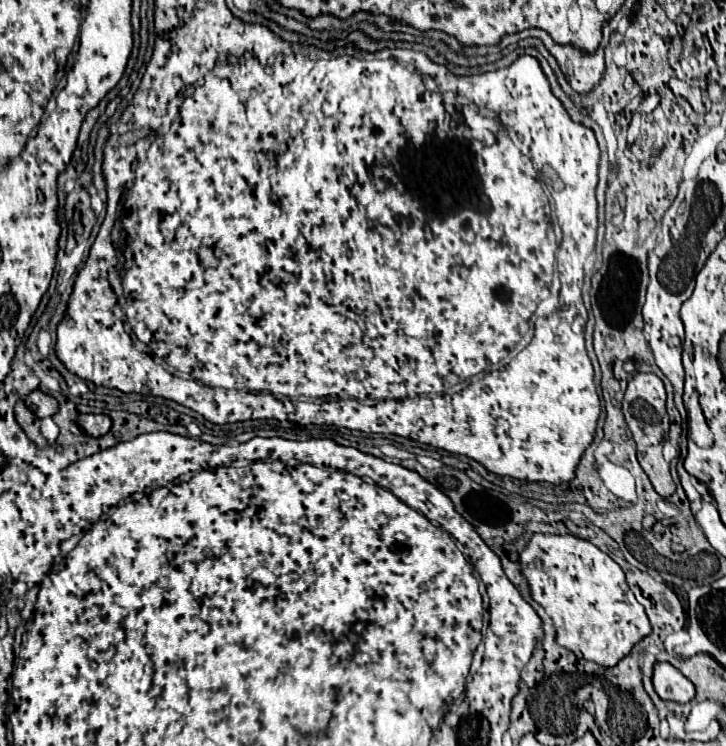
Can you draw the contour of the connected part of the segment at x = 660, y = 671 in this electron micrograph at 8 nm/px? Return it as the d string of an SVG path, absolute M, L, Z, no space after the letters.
M656 663L652 673L654 691L664 701L676 703L690 703L696 697L696 687L690 679L686 679L674 665L670 663Z

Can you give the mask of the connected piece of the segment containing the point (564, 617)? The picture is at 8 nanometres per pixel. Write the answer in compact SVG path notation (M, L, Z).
M536 533L530 545L522 551L522 573L528 579L534 601L538 601L544 611L552 617L556 627L556 641L570 649L576 657L594 661L602 667L616 665L622 657L630 653L630 649L650 633L650 623L644 613L644 607L636 601L634 593L626 585L624 571L618 563L614 563L608 553L600 551L586 539L578 539L574 535L542 535Z

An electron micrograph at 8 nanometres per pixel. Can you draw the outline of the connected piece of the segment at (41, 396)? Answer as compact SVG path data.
M32 391L26 399L24 399L26 407L40 419L44 417L52 417L56 411L58 411L58 401L48 395L48 393L42 393L42 391Z

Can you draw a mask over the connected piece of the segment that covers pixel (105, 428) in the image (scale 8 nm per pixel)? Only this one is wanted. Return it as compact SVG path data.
M80 415L78 423L92 437L102 437L112 429L112 419L108 415Z

